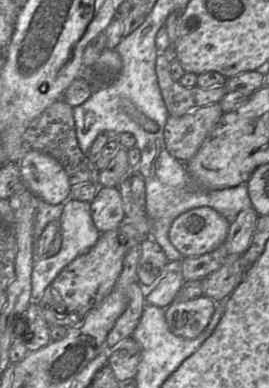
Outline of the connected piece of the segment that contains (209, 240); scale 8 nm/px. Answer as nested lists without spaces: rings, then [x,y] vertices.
[[[197,207],[180,214],[172,222],[168,237],[186,257],[198,257],[221,246],[229,232],[230,222],[211,207]]]

